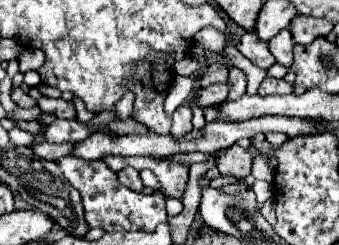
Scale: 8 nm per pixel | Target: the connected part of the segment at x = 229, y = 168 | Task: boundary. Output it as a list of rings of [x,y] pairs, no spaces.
[[[233,144],[229,148],[223,148],[213,154],[217,160],[217,168],[223,176],[233,178],[245,178],[251,172],[251,152]]]

